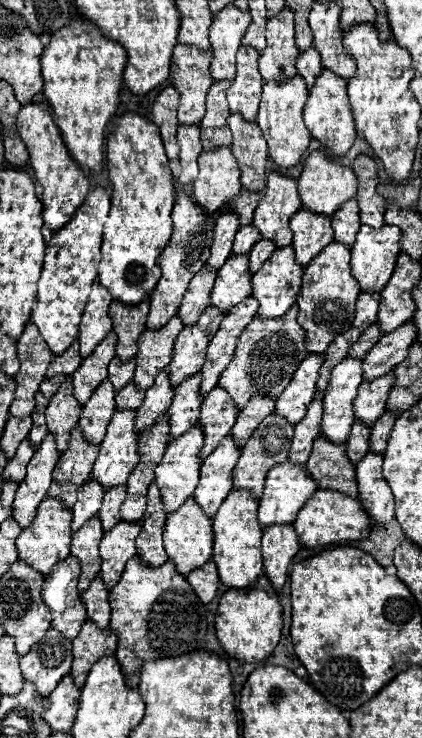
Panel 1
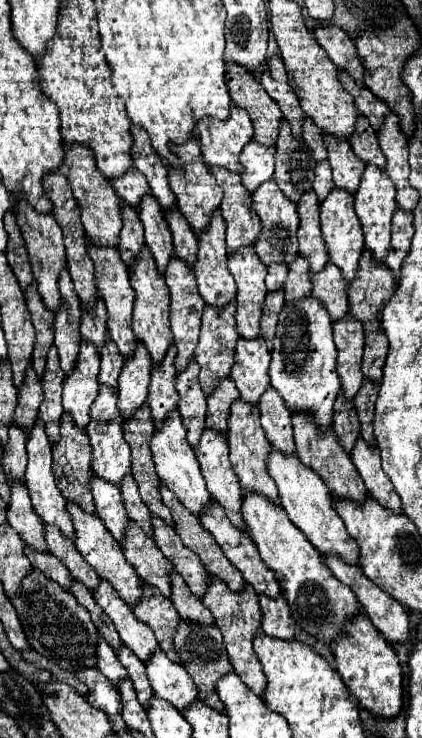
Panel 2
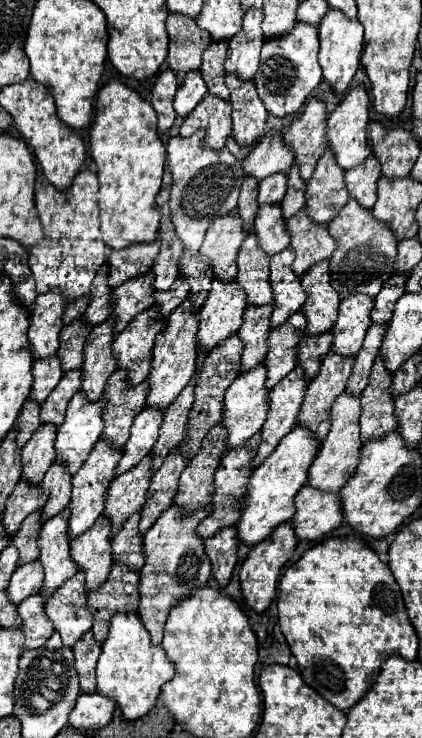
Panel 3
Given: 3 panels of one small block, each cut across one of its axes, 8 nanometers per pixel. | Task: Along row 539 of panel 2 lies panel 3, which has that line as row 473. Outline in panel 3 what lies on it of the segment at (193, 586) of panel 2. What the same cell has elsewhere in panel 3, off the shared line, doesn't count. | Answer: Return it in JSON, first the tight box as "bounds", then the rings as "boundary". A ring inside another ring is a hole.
{"bounds":[138,450,190,536],"boundary":[[[172,450],[168,458],[164,460],[162,468],[154,472],[148,494],[146,494],[146,504],[142,506],[142,516],[138,522],[138,532],[144,536],[144,532],[160,518],[164,510],[172,506],[172,498],[178,490],[178,478],[180,472],[186,468],[190,460],[180,454],[180,450]]]}

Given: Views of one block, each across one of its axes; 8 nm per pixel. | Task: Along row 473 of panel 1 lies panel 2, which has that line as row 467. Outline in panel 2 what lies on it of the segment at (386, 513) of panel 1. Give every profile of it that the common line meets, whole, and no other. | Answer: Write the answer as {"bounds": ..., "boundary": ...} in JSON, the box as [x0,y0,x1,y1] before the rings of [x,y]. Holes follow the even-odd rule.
{"bounds":[352,438,402,514],"boundary":[[[358,438],[354,450],[352,450],[352,462],[358,468],[368,494],[378,500],[380,506],[400,514],[402,506],[400,506],[400,498],[392,488],[390,478],[384,474],[382,466],[380,466],[380,450],[376,446],[368,446],[362,438]]]}

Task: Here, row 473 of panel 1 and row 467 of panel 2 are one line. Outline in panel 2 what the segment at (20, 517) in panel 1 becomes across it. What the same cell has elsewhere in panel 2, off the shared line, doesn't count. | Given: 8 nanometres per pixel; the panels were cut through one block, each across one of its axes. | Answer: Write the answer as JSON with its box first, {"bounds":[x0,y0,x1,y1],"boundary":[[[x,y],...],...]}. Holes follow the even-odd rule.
{"bounds":[26,420,76,542],"boundary":[[[36,420],[32,432],[30,432],[30,438],[28,438],[28,444],[26,444],[26,450],[28,450],[28,468],[26,468],[26,488],[30,490],[30,498],[32,498],[32,506],[36,510],[36,514],[42,518],[44,524],[52,524],[56,526],[66,538],[70,538],[72,542],[76,540],[76,534],[74,534],[74,526],[72,526],[72,518],[70,518],[70,512],[66,510],[66,498],[60,494],[58,486],[56,486],[56,480],[54,480],[54,472],[52,472],[52,444],[48,442],[48,436],[44,432],[44,426],[42,426],[42,420]]]}

